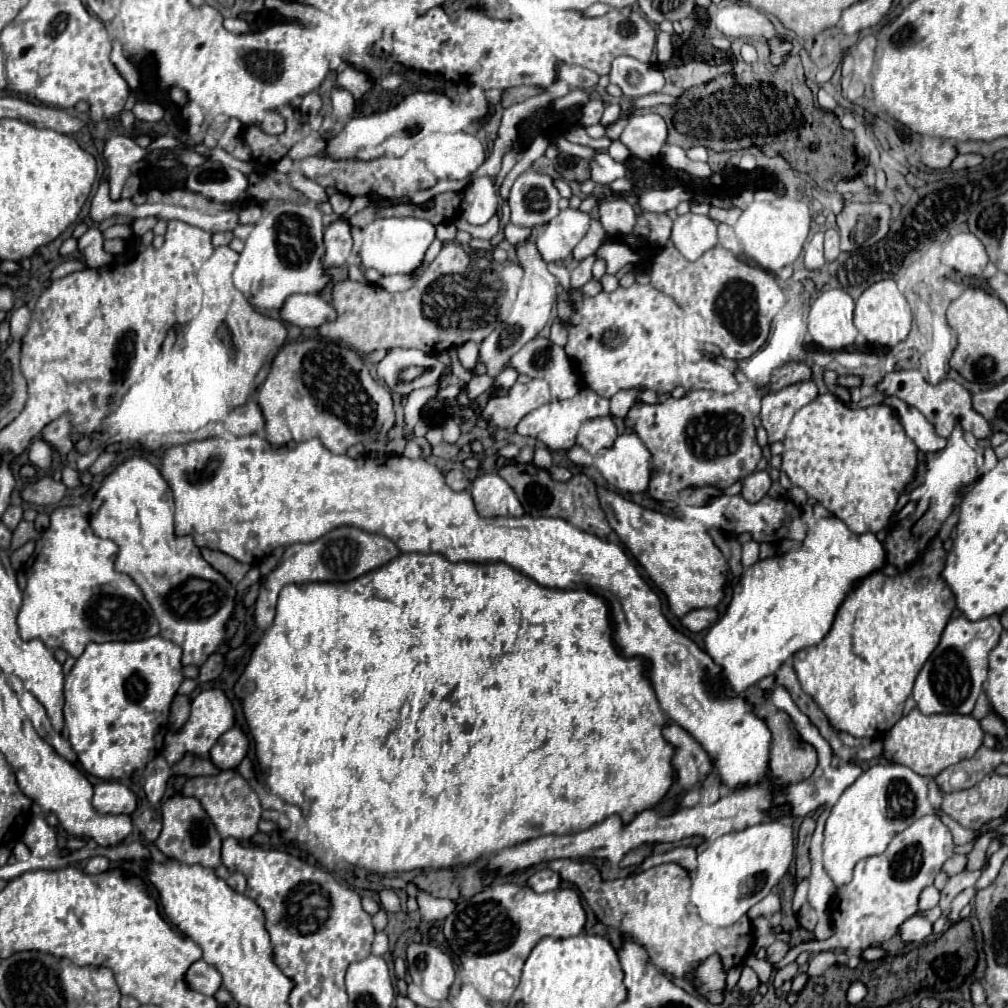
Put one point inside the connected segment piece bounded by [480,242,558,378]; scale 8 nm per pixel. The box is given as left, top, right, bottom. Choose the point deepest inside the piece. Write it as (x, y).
(537, 295)

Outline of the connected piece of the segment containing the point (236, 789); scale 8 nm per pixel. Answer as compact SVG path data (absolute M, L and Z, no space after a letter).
M222 770L218 776L196 776L182 786L182 794L196 796L202 802L222 838L232 836L240 842L248 842L258 832L258 822L262 816L260 798L236 770Z

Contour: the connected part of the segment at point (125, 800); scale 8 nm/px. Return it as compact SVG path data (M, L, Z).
M100 782L94 786L92 806L98 814L132 814L136 794L122 782Z

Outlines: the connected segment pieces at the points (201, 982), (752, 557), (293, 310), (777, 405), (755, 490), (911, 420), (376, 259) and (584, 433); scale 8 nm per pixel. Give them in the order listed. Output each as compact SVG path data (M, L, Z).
M198 960L190 966L190 970L186 974L186 982L196 992L202 992L202 994L208 994L208 996L214 996L222 988L220 972L214 966L206 964L204 960Z
M750 540L742 546L742 566L748 568L750 564L756 564L758 562L758 542Z
M294 294L280 310L284 322L300 328L320 328L326 322L336 320L332 304L316 294Z
M812 380L790 384L778 392L762 396L762 426L768 432L768 442L782 440L786 436L792 416L818 396L818 388Z
M766 470L752 472L742 480L742 492L740 494L750 502L758 502L758 500L762 500L766 496L770 484L772 484L772 480L770 480Z
M888 396L884 400L884 404L896 412L906 434L916 442L916 446L922 452L936 452L946 446L946 438L940 438L934 432L934 426L916 408L910 408L906 402L898 400L896 396Z
M378 218L364 228L364 244L360 250L362 266L374 268L380 274L404 274L422 264L426 248L436 236L434 226L420 218Z
M602 416L602 418L594 418L594 420L586 420L582 422L578 436L576 436L576 444L580 444L584 450L594 452L598 448L606 448L616 440L616 426L612 422L610 416Z

